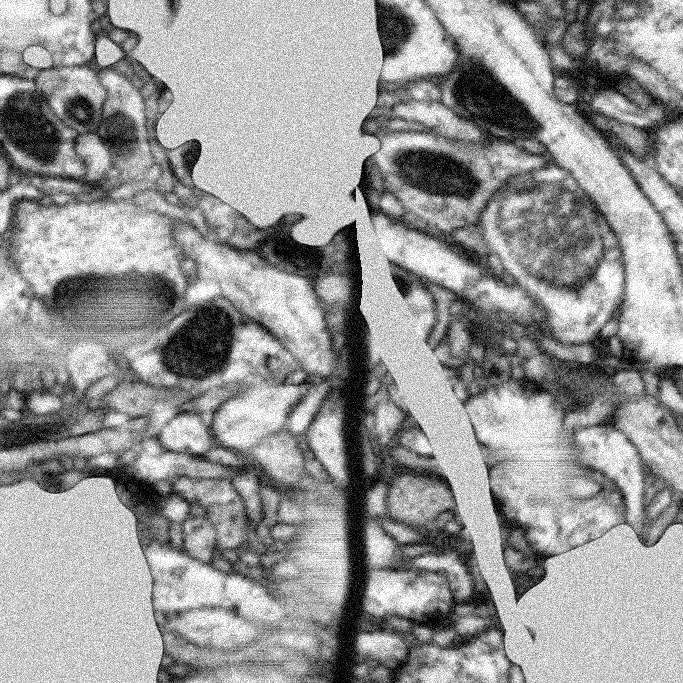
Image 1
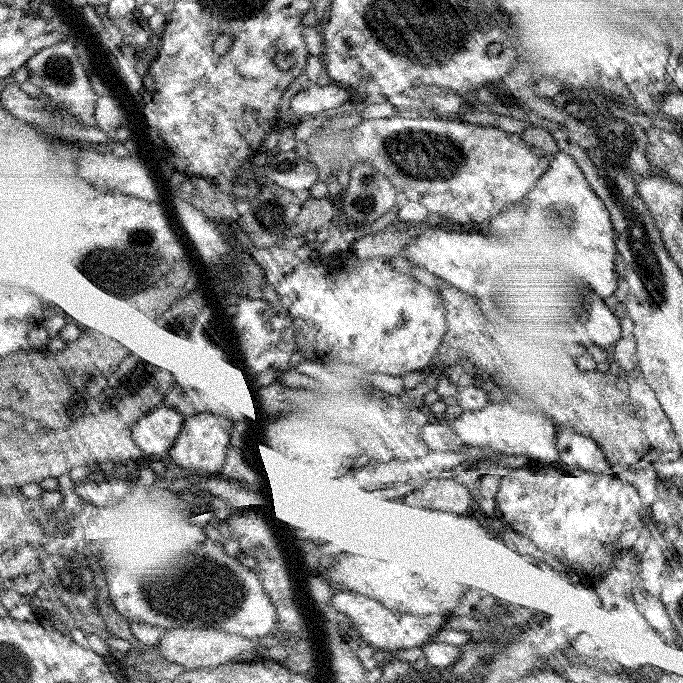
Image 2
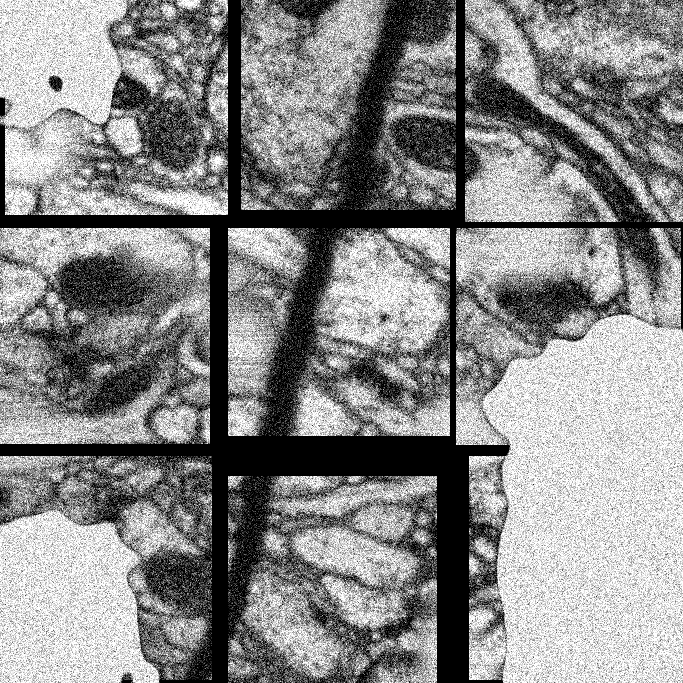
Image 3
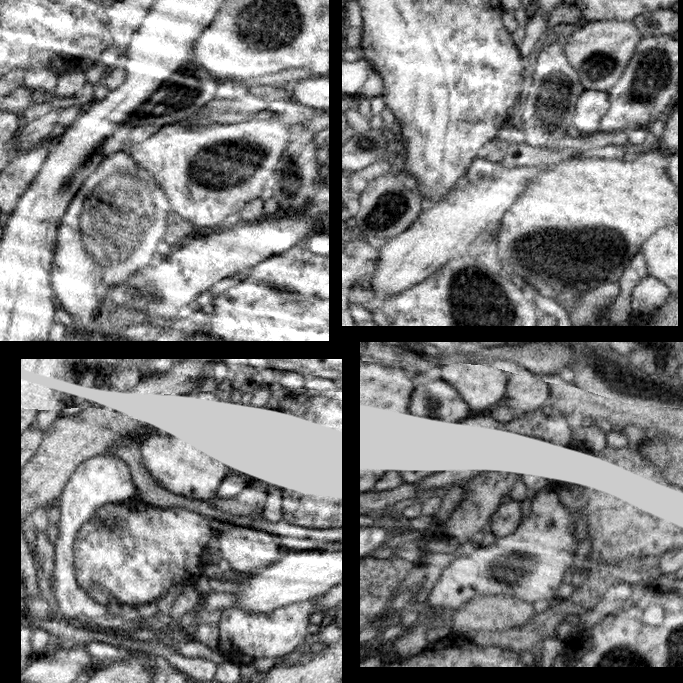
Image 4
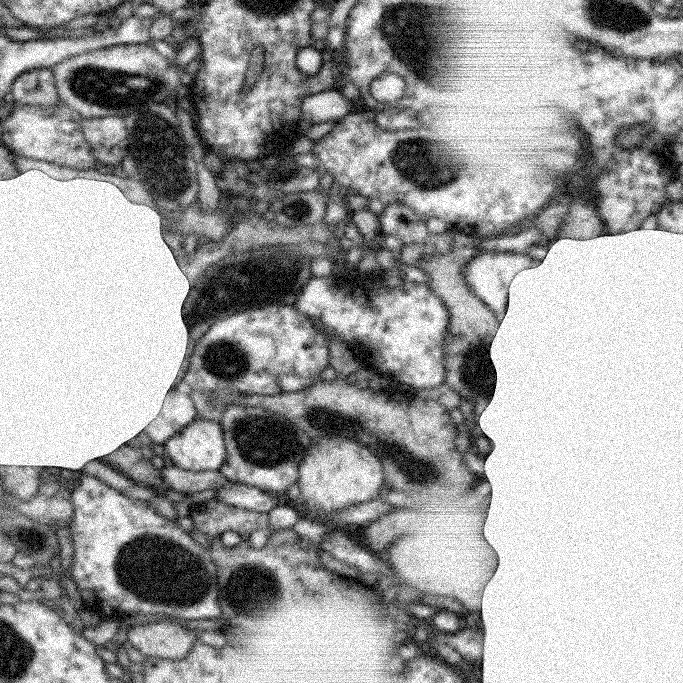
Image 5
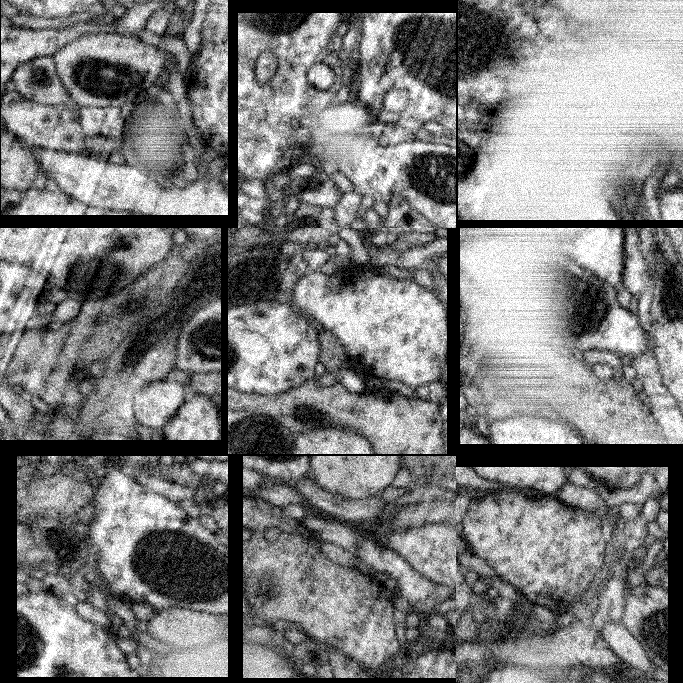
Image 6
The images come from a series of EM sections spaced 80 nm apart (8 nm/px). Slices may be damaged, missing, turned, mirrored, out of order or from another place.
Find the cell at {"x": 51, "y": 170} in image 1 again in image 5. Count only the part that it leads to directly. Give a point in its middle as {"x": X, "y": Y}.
{"x": 39, "y": 87}

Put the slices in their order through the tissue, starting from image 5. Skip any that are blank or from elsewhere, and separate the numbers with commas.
5, 6, 2, 3, 4, 1

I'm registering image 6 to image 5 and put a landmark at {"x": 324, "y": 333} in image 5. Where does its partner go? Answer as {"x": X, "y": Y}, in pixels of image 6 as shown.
{"x": 315, "y": 332}

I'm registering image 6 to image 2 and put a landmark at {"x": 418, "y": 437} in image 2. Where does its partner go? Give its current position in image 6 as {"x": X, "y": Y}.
{"x": 435, "y": 449}

